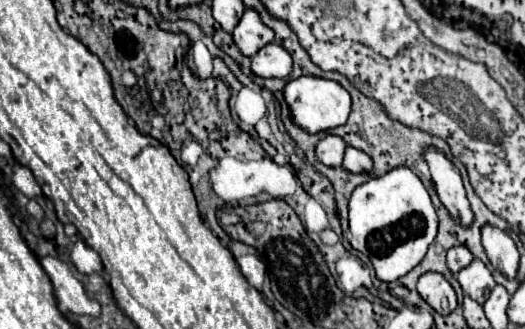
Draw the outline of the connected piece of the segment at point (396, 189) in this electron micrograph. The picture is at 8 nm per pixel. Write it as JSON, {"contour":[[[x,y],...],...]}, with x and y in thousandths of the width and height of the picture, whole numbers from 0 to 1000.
{"contour":[[[754,505],[731,535],[709,541],[670,584],[667,602],[667,742],[697,772],[728,857],[758,851],[800,802],[815,748],[827,736],[834,657],[804,547],[773,505]]]}

